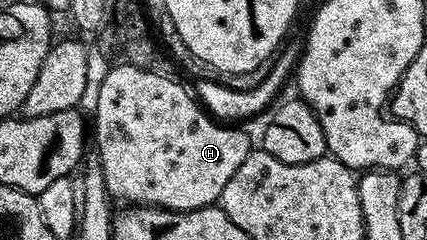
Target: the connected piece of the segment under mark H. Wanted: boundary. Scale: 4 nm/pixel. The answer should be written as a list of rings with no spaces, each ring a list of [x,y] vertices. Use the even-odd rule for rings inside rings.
[[[131,64],[123,65],[113,65],[102,82],[94,115],[96,146],[100,149],[99,169],[103,173],[108,194],[128,197],[136,204],[155,204],[170,210],[200,210],[203,206],[213,205],[226,188],[230,176],[238,172],[242,160],[246,160],[250,152],[247,136],[235,130],[232,127],[235,125],[219,126],[215,117],[207,118],[204,115],[207,113],[198,105],[197,99],[190,96],[189,87],[187,90],[179,86],[174,79],[167,78],[167,73],[140,70]]]

